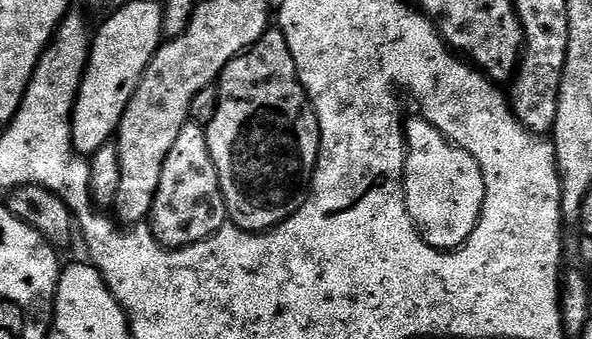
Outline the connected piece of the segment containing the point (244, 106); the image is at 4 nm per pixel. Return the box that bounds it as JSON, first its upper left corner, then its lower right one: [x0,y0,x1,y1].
[205,26,320,232]

